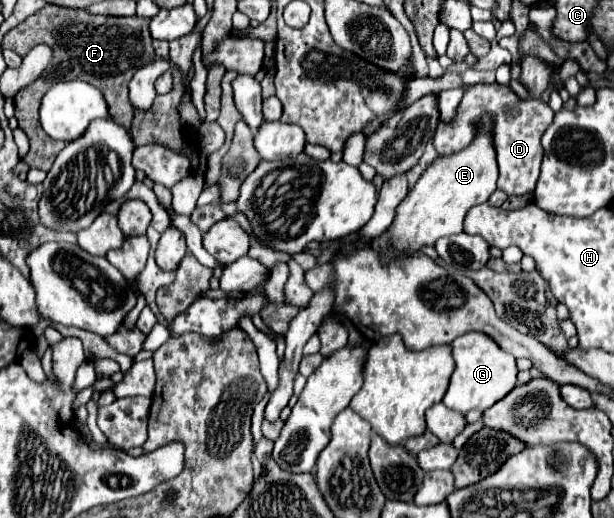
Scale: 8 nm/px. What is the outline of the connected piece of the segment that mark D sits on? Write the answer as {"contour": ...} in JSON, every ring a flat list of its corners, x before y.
{"contour":[[491,83,491,85,471,85,465,89,465,95,457,107,457,113,451,123,439,123,433,147,437,155,453,155,463,151,471,145,477,133,479,119,483,115,493,117,493,147,497,151,497,165,499,165,499,189,507,195,525,195,527,191,535,189,535,183,539,179,539,167,543,159,543,147,541,137,545,129,553,123,553,109,543,103,541,99,519,99,515,91,507,85]]}

